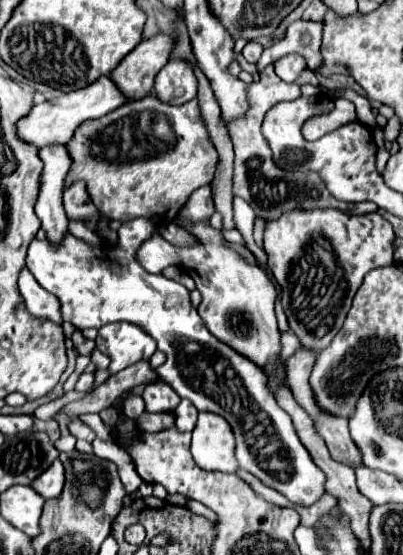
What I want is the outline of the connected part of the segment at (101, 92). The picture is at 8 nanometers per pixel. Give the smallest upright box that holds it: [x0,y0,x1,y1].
[18,75,128,147]

